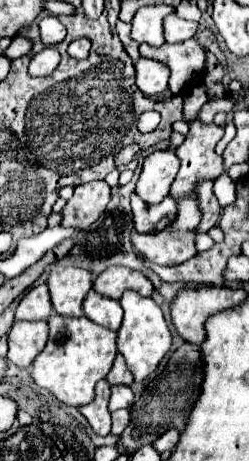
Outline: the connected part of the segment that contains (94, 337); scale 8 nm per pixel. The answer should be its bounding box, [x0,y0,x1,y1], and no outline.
[31,317,117,407]

